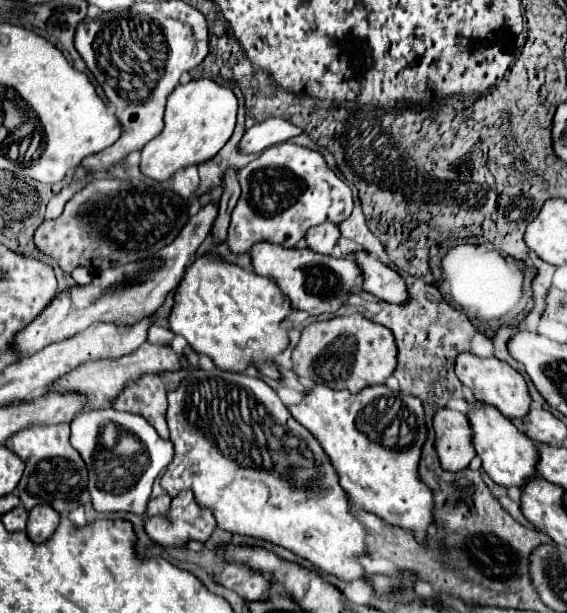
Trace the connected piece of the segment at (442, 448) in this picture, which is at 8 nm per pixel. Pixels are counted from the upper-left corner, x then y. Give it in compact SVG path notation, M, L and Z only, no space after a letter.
M440 408L434 412L432 426L436 432L434 450L442 468L450 472L466 468L476 454L472 448L472 430L468 428L466 416L450 408Z

